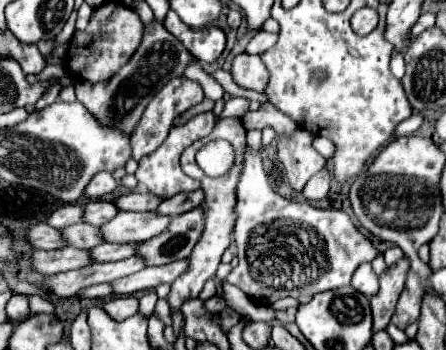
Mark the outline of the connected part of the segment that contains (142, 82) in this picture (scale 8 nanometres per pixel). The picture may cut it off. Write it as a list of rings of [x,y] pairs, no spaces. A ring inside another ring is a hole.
[[[157,19],[143,29],[143,39],[133,53],[133,57],[107,81],[101,83],[89,83],[89,81],[77,81],[75,93],[77,101],[81,101],[103,125],[111,125],[117,129],[123,129],[125,133],[131,133],[149,101],[155,97],[155,93],[171,79],[185,73],[187,65],[193,61],[191,53],[183,47],[181,41],[177,41]]]

